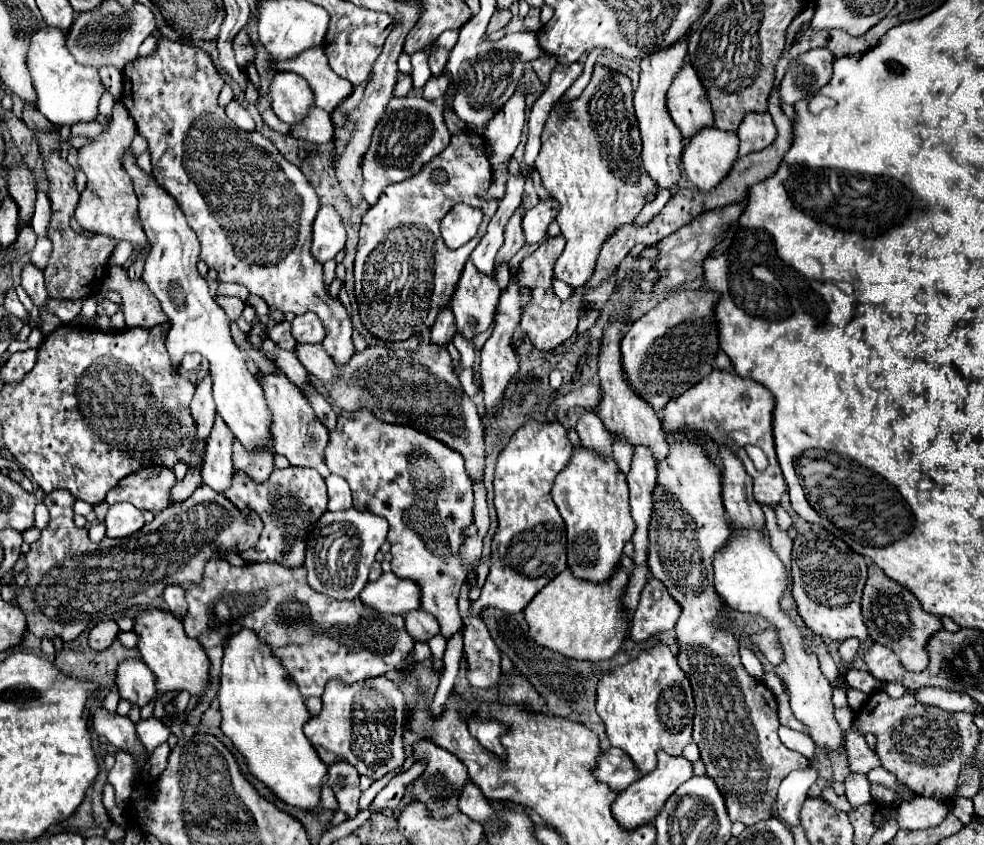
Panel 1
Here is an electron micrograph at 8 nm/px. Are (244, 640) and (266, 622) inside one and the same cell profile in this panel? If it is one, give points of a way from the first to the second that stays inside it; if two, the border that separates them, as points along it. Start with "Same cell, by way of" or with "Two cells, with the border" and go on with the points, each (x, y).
Two cells, with the border (223, 658), (223, 645), (226, 643), (226, 640), (243, 629), (256, 632), (263, 641), (266, 641), (272, 647), (274, 652)

